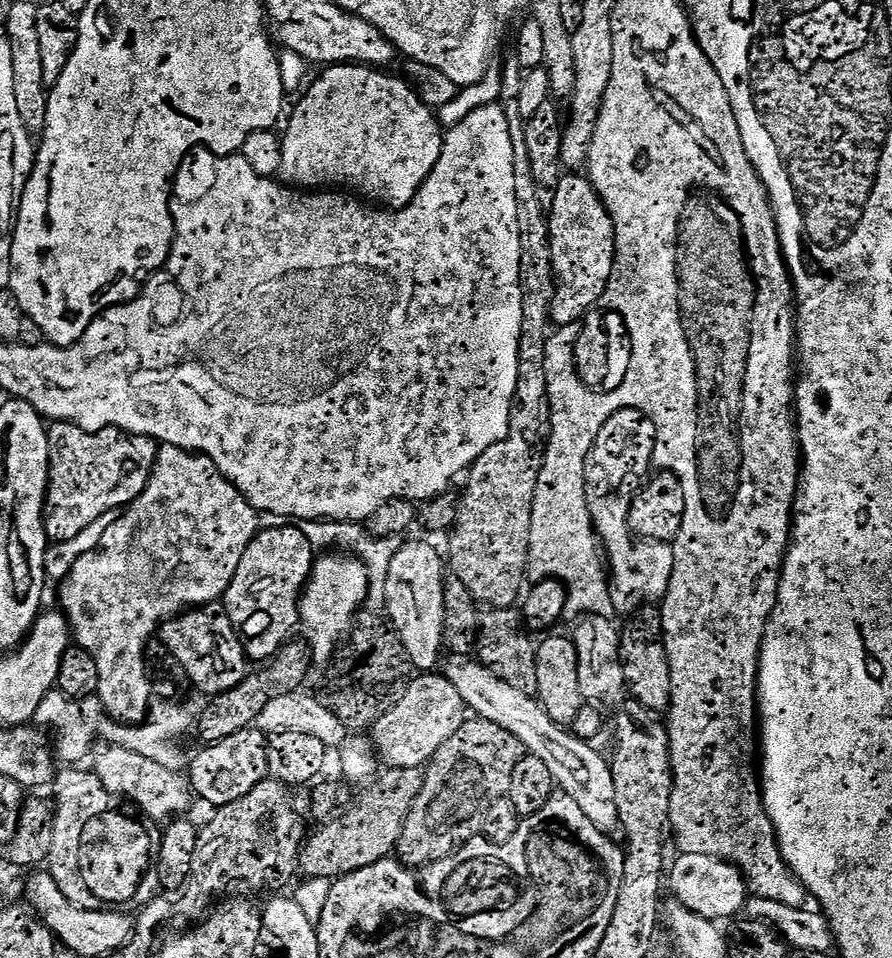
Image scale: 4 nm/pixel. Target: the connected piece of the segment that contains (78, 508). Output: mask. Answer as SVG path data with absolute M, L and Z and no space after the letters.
M53 423L47 429L49 438L49 478L48 493L46 499L46 514L48 510L48 522L46 522L47 532L60 532L64 524L68 524L68 516L72 520L88 520L88 516L96 516L104 504L112 504L115 509L119 509L123 500L121 493L133 491L133 484L124 480L128 476L128 468L136 464L136 460L141 457L147 458L149 462L155 461L158 455L158 448L147 436L133 436L127 432L122 432L118 428L106 428L102 432L87 432L73 424Z

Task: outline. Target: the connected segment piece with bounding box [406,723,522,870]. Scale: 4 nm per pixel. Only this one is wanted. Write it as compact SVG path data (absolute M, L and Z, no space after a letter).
M465 723L438 750L423 773L424 781L418 798L412 803L406 821L406 844L408 840L407 867L427 868L439 860L449 859L456 847L467 845L481 835L486 810L496 800L505 799L510 790L512 775L522 755L522 745L509 734L479 736L472 724Z

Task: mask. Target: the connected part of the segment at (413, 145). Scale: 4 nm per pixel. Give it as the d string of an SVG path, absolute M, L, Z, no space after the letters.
M333 64L321 72L324 73L313 82L312 89L310 84L299 97L300 105L293 110L288 129L282 132L279 179L297 190L343 190L388 210L406 207L434 170L444 145L442 128L432 117L433 109L421 104L411 91L396 88L395 82L384 76L388 74L380 70Z

